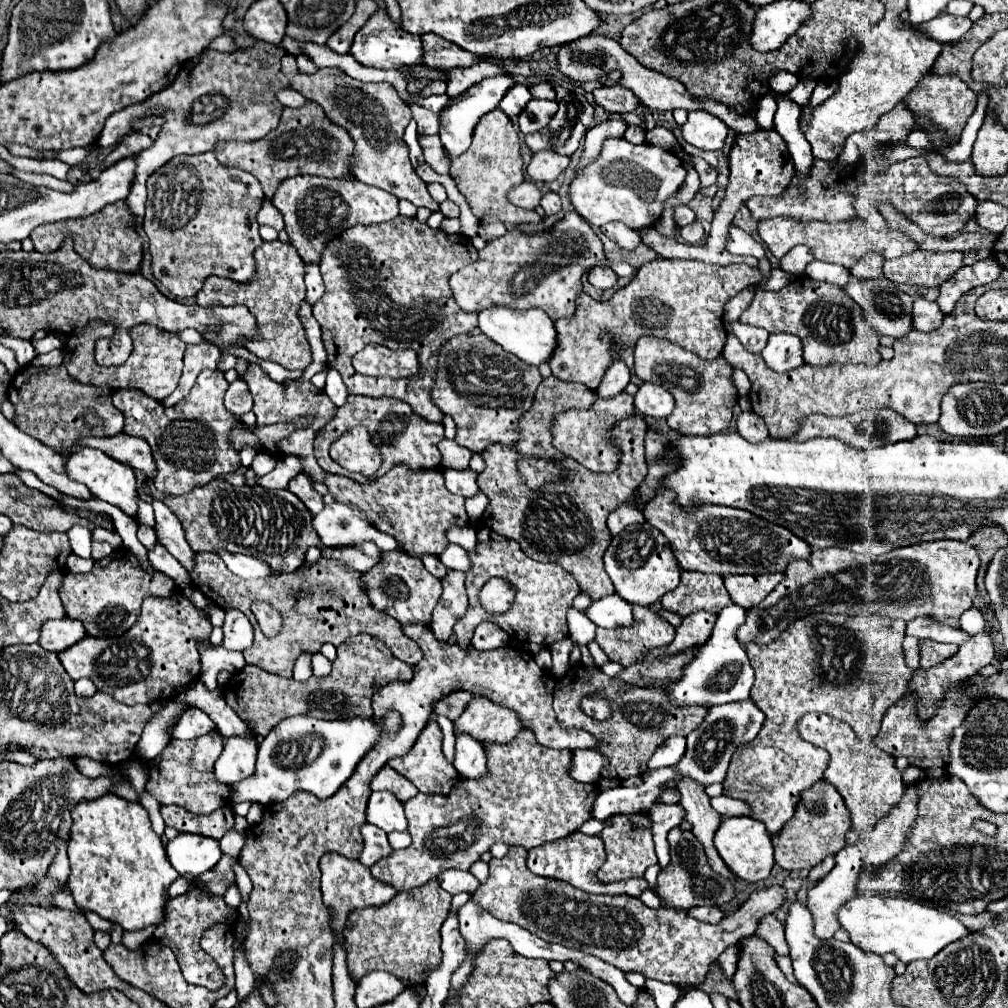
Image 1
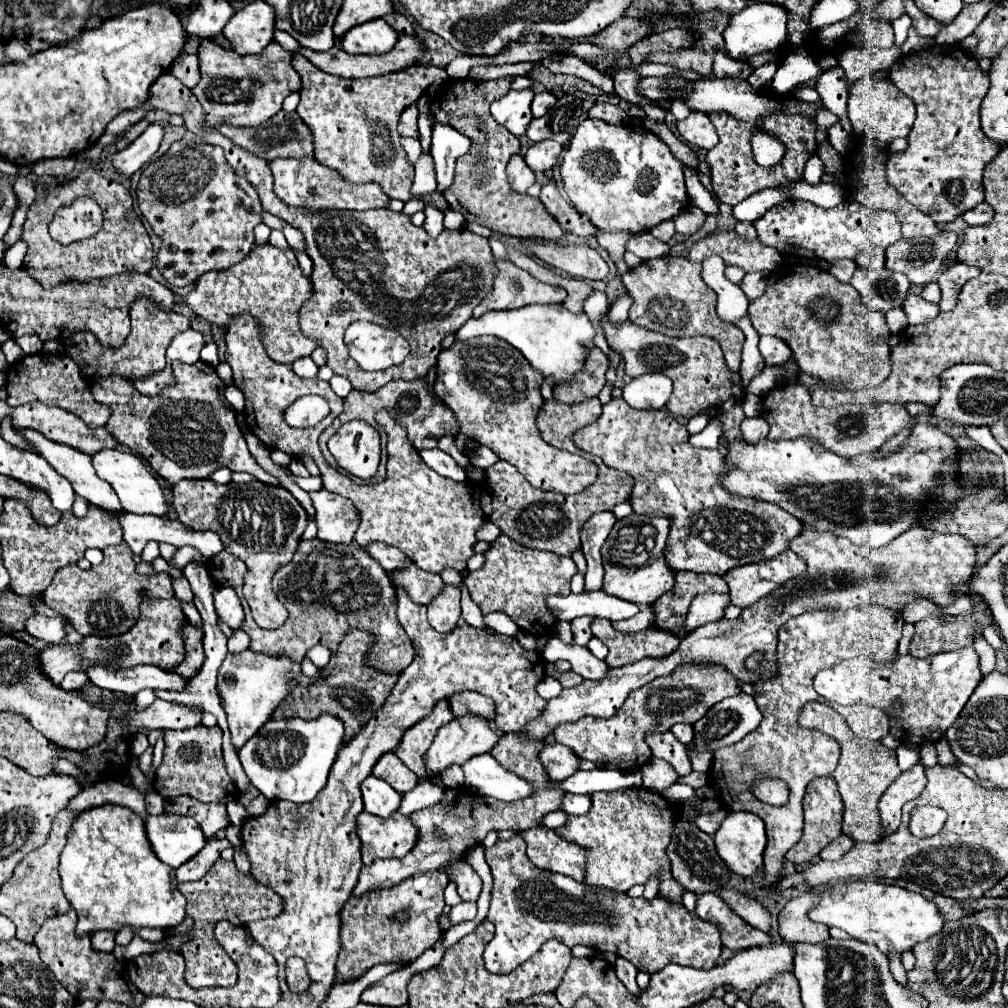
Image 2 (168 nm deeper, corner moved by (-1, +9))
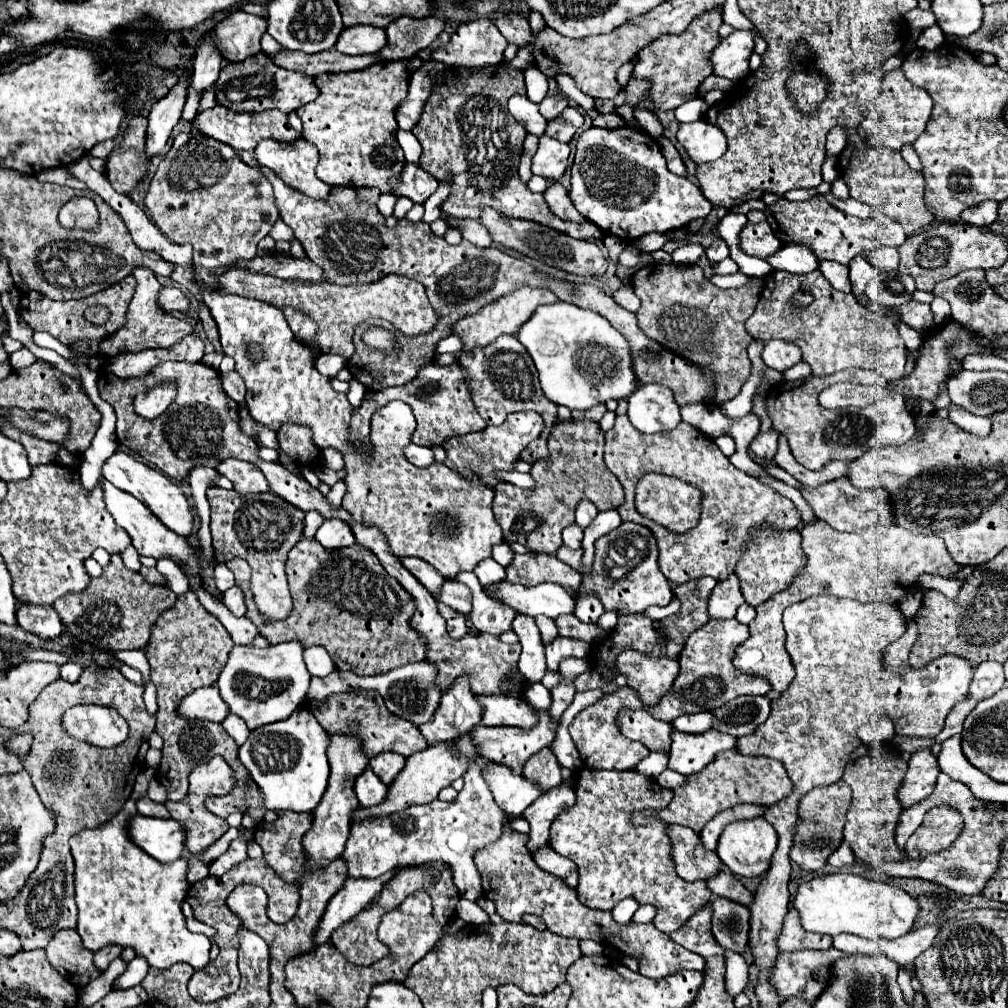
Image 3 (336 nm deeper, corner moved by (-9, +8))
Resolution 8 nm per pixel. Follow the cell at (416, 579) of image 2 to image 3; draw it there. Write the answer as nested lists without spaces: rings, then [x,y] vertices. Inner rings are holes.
[[[447,580],[443,584],[443,594],[437,600],[451,606],[453,610],[457,610],[457,612],[461,612],[465,616],[471,612],[471,590],[461,582]]]

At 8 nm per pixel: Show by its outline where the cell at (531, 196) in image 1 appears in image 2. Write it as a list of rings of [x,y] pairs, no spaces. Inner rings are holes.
[[[515,155],[509,165],[507,165],[507,179],[513,191],[517,193],[527,193],[527,189],[535,183],[535,173],[527,167],[521,155]]]

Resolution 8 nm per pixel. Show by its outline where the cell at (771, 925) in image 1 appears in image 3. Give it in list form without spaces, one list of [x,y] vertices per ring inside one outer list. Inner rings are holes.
[[[721,868],[713,878],[709,878],[707,880],[707,888],[715,896],[723,896],[727,900],[735,900],[735,902],[739,902],[743,906],[749,906],[751,898],[753,898],[753,894],[727,868]]]

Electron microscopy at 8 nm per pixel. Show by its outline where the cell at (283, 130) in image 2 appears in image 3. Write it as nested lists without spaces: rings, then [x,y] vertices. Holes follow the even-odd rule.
[[[215,106],[211,110],[203,110],[199,112],[193,120],[191,120],[193,130],[199,130],[201,134],[215,138],[223,144],[229,144],[235,150],[253,150],[255,142],[263,140],[263,138],[273,138],[273,140],[283,140],[283,142],[291,142],[301,138],[299,132],[295,128],[291,128],[287,114],[281,110],[263,110],[261,114],[245,114],[245,112],[237,112],[225,106]]]

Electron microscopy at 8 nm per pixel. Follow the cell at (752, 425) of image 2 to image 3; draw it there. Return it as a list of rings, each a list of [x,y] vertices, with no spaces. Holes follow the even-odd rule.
[[[777,432],[757,434],[757,438],[751,442],[751,452],[759,464],[773,462],[773,456],[777,454]]]

